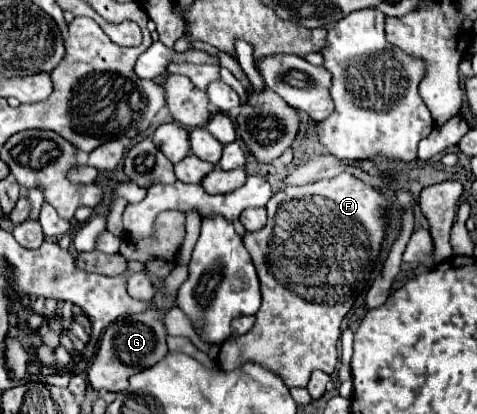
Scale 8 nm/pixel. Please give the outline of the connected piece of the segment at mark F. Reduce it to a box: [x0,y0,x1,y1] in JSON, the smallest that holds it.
[218,171,392,387]

